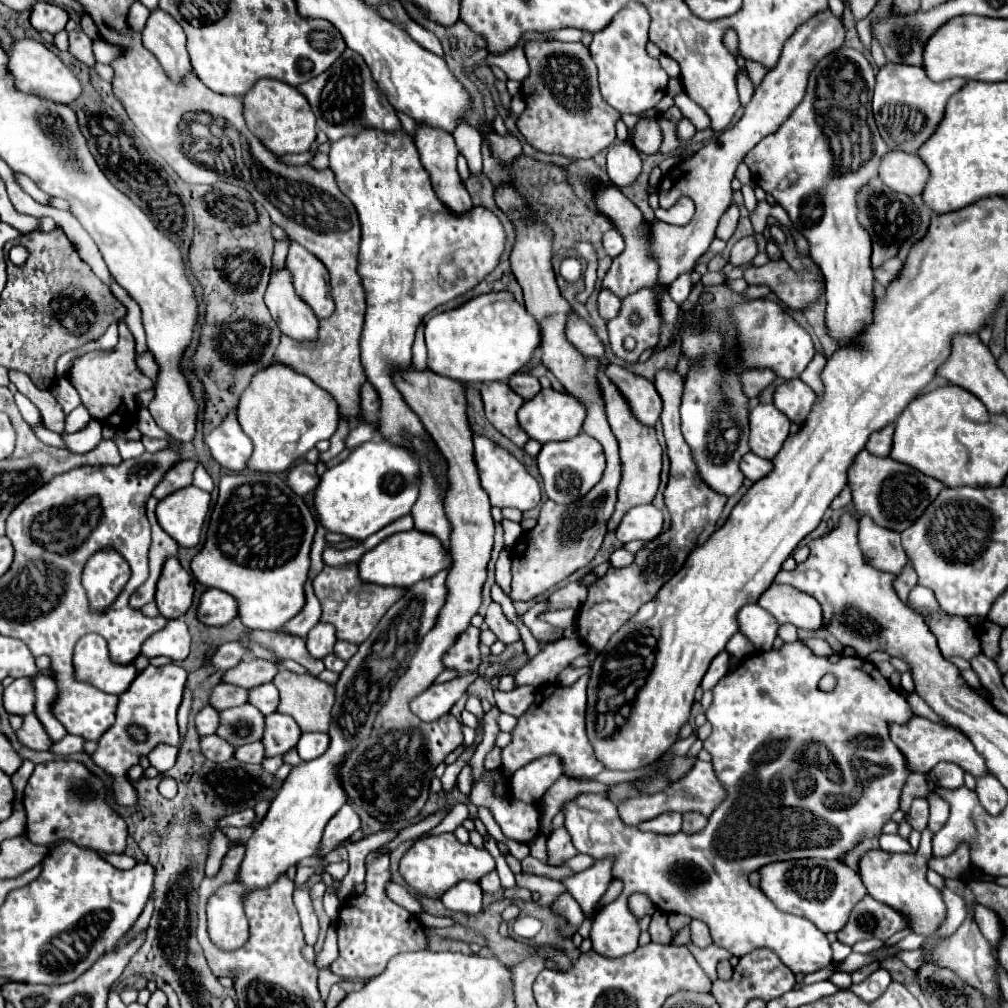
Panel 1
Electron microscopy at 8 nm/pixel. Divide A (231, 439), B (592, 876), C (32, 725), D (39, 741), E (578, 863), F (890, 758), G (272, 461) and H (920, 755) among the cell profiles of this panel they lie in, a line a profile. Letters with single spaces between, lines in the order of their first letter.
A
B
C D
E
F
G
H

